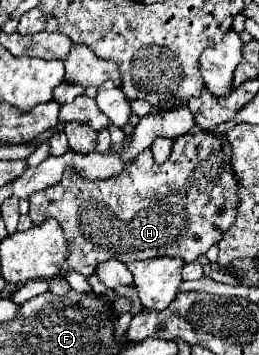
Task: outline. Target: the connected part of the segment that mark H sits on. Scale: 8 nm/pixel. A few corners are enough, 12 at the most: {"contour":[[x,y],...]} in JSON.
{"contour":[[194,126],[156,164],[72,168],[30,196],[64,272],[194,262],[238,216],[226,136]]}

